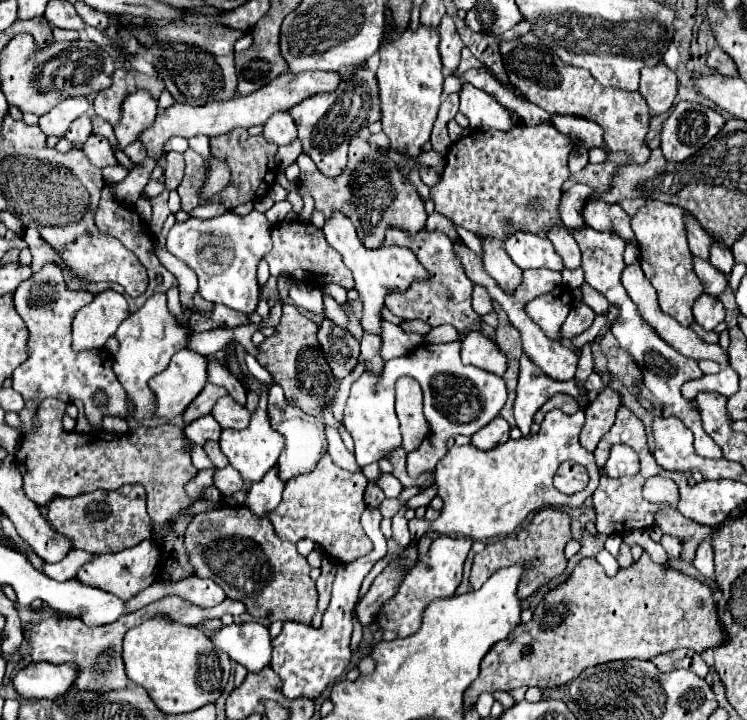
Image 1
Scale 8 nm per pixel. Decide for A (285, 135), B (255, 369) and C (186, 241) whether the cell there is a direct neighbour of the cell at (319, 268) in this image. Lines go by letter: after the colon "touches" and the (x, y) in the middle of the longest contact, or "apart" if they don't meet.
A: apart
B: apart
C: touches (271, 242)

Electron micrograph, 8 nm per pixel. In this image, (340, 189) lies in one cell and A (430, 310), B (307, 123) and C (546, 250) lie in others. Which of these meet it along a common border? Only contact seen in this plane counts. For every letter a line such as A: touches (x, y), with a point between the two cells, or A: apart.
A: touches (400, 229)
B: touches (346, 162)
C: apart

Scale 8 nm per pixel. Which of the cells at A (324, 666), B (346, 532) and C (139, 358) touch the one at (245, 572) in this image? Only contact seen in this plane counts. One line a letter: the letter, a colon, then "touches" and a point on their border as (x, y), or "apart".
A: touches (297, 621)
B: touches (275, 532)
C: apart

